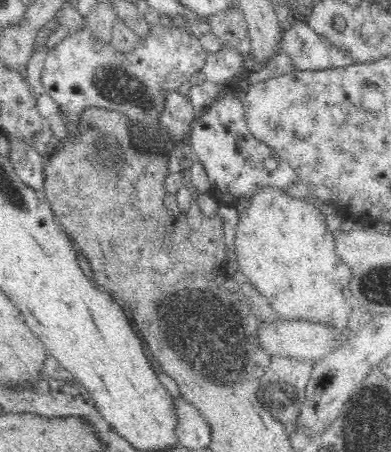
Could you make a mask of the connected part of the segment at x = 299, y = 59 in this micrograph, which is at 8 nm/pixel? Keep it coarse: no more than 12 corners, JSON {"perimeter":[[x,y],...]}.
{"perimeter":[[289,22],[280,50],[295,70],[322,71],[355,63],[314,32]]}

